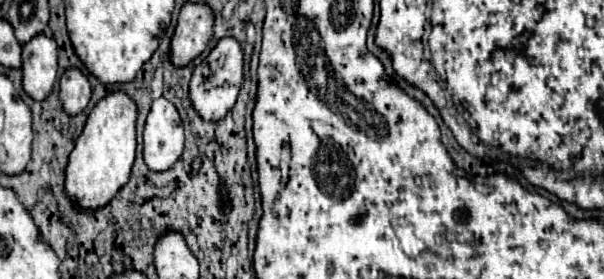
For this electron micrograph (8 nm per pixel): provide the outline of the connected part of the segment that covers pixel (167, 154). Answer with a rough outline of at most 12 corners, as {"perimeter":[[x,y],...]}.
{"perimeter":[[158,97],[144,127],[144,161],[170,169],[184,149],[178,109]]}

